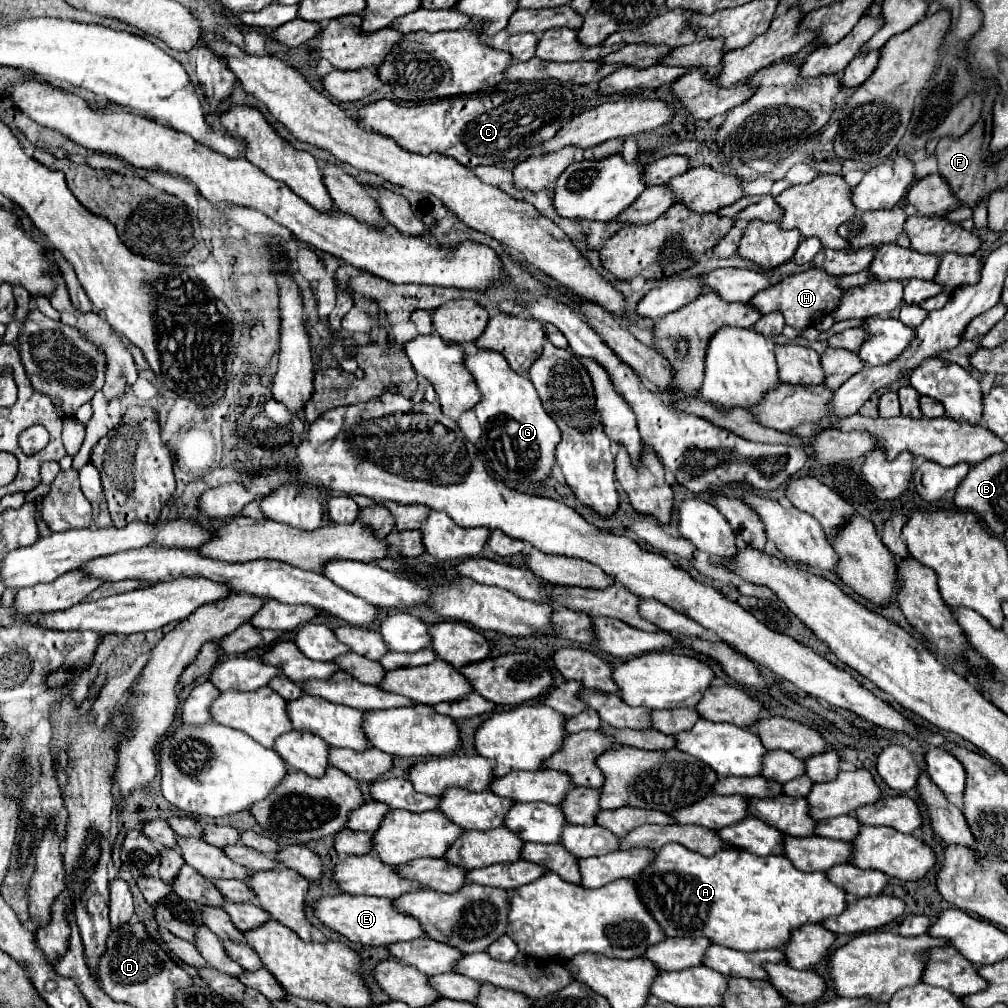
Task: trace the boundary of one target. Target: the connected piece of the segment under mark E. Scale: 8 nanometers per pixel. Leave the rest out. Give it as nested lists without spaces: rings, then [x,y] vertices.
[[[340,893],[332,897],[322,897],[314,903],[314,915],[332,931],[344,935],[346,939],[362,945],[374,945],[374,947],[384,947],[388,943],[396,941],[412,941],[416,937],[422,937],[420,925],[412,921],[410,917],[404,917],[402,913],[396,913],[392,909],[392,901],[386,898],[350,895]]]

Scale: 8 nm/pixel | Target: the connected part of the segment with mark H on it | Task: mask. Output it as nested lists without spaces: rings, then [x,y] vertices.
[[[808,269],[804,273],[796,273],[790,275],[786,279],[782,279],[780,283],[772,285],[770,289],[764,289],[760,293],[756,293],[750,299],[750,305],[760,313],[772,313],[778,311],[784,315],[786,325],[794,327],[794,329],[806,329],[812,327],[814,323],[818,323],[822,317],[830,315],[832,309],[836,309],[840,295],[852,287],[860,287],[866,285],[868,281],[872,281],[872,275],[868,271],[856,273],[856,275],[848,275],[848,277],[828,277],[828,273],[824,273],[822,269]]]

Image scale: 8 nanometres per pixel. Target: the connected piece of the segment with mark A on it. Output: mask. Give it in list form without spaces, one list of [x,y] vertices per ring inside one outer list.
[[[668,843],[656,851],[654,861],[634,877],[640,901],[652,913],[666,937],[706,937],[712,945],[736,951],[762,951],[780,949],[790,937],[790,931],[806,925],[820,923],[826,917],[836,917],[846,907],[846,893],[836,887],[824,873],[798,871],[786,857],[768,855],[758,857],[742,849],[720,849],[712,857],[692,853],[682,845]]]

